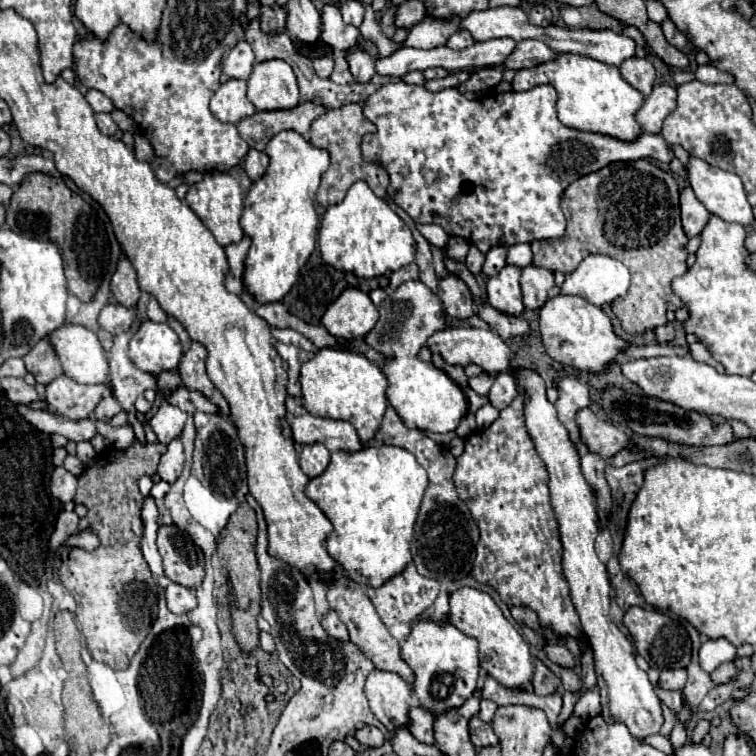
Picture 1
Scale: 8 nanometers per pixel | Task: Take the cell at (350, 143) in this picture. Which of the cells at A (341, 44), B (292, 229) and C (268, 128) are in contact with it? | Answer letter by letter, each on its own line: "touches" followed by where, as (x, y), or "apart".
A: apart
B: touches (328, 166)
C: touches (315, 120)

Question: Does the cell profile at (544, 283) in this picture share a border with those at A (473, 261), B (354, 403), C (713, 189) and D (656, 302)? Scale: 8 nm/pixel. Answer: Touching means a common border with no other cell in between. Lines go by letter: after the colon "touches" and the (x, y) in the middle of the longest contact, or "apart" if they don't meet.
A: apart
B: apart
C: apart
D: touches (543, 267)

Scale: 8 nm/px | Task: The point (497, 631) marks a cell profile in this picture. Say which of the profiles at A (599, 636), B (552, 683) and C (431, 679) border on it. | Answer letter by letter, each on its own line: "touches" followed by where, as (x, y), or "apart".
A: apart
B: touches (533, 671)
C: touches (470, 637)

